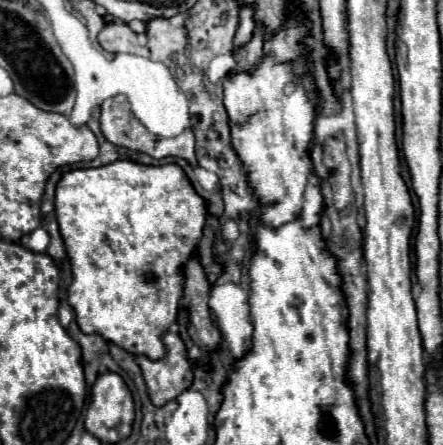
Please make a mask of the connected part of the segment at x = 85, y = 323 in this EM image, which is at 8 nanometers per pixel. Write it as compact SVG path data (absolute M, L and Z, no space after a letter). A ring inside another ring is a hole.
M115 160L99 168L65 172L57 182L55 214L71 260L73 282L67 294L75 316L79 316L79 328L85 334L103 336L129 354L145 354L149 360L163 358L165 346L161 336L175 322L179 294L183 292L179 266L183 266L187 250L191 246L197 248L205 226L205 202L193 190L183 170L177 164L143 166L131 160ZM157 276L165 282L159 284Z

